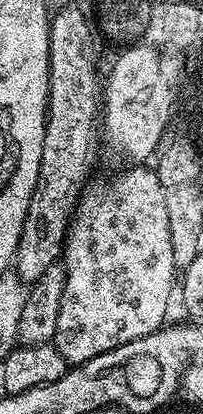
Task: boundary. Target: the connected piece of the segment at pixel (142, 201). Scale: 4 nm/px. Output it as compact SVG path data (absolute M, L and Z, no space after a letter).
M133 165L102 195L82 198L68 224L64 238L63 266L65 284L59 305L58 327L52 344L66 364L76 365L99 357L119 345L147 337L166 326L169 298L175 295L175 276L179 269L171 253L171 225L167 221L167 204L156 170L145 165Z

